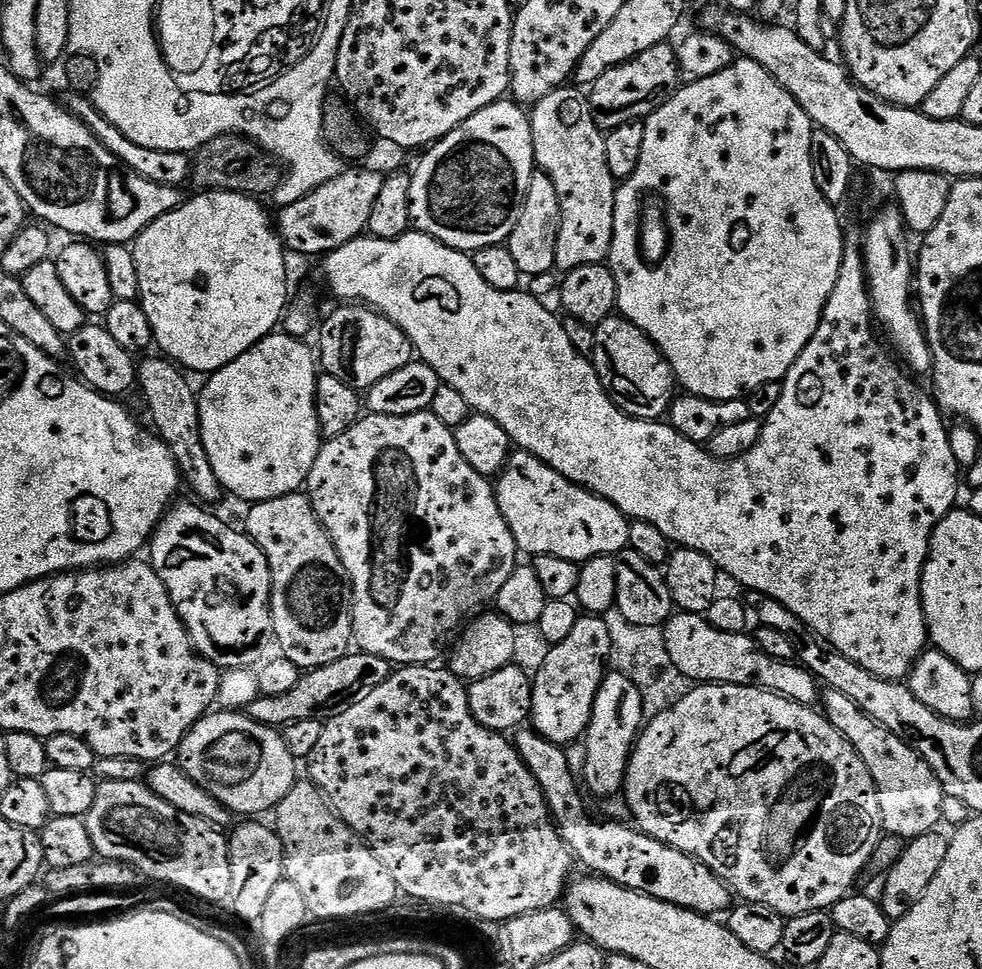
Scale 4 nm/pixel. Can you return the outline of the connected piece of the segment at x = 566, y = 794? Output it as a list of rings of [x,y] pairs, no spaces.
[[[528,726],[521,727],[515,733],[514,745],[544,795],[560,837],[572,851],[573,857],[592,871],[589,873],[709,918],[720,914],[716,912],[727,913],[733,907],[732,889],[701,860],[695,860],[687,852],[671,848],[669,844],[658,842],[635,826],[627,828],[624,824],[595,824],[584,813],[576,780],[568,769],[568,756],[564,753],[567,751],[561,745],[550,742]]]

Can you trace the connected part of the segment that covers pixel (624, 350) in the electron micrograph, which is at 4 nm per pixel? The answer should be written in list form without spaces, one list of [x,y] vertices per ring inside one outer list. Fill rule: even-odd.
[[[619,314],[607,316],[601,324],[595,325],[593,332],[596,333],[592,336],[590,359],[600,385],[613,404],[627,416],[637,416],[639,420],[663,417],[674,396],[674,377],[672,367],[664,361],[654,341]]]

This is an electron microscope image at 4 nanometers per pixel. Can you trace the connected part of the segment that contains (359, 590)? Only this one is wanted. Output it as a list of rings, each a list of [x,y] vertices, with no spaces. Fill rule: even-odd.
[[[431,410],[415,412],[409,416],[373,416],[365,415],[351,424],[341,436],[331,437],[316,455],[312,469],[306,481],[306,495],[311,500],[316,516],[328,532],[338,550],[338,558],[344,567],[344,575],[350,585],[350,603],[352,605],[352,635],[361,649],[380,656],[393,666],[428,666],[433,663],[436,651],[440,648],[440,639],[450,632],[455,633],[460,622],[480,604],[493,601],[514,568],[517,567],[518,549],[516,539],[510,532],[508,523],[502,518],[497,505],[493,483],[478,475],[474,466],[462,458],[456,445],[456,433],[438,418]]]

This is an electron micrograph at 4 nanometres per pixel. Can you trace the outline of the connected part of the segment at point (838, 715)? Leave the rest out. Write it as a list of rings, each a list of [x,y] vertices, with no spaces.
[[[828,688],[823,693],[823,715],[828,721],[854,746],[854,750],[862,758],[864,768],[876,783],[878,790],[878,806],[880,807],[880,822],[885,833],[901,836],[904,842],[911,842],[917,836],[933,831],[940,820],[940,811],[944,808],[946,793],[940,784],[936,771],[921,758],[902,738],[898,738],[890,730],[883,728],[876,720],[871,720],[860,707],[846,694]]]

